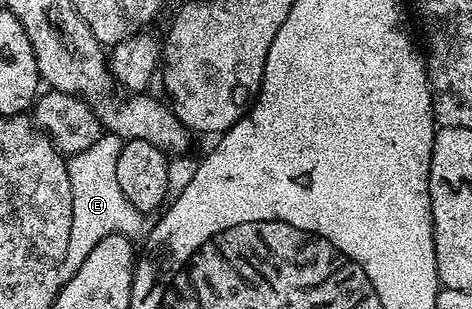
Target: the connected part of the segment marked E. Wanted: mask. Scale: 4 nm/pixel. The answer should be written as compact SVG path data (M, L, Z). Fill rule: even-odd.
M105 132L89 148L70 155L66 161L72 188L72 218L66 255L59 266L61 284L67 283L79 272L79 267L87 260L88 253L104 236L123 235L133 240L143 226L142 211L135 208L123 195L116 175L119 152L122 151L124 143L125 140L117 134Z

